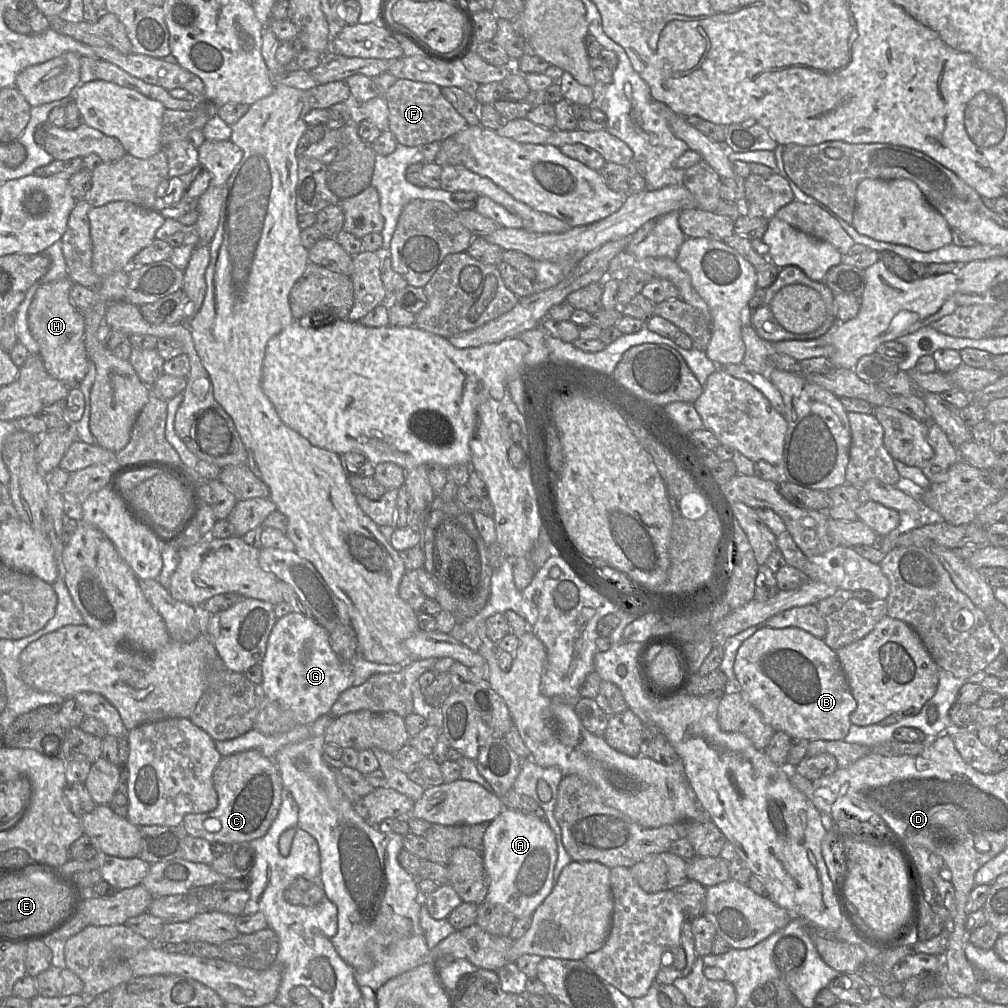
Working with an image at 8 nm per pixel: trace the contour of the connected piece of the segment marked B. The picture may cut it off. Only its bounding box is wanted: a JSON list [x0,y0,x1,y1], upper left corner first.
[733,626,856,740]

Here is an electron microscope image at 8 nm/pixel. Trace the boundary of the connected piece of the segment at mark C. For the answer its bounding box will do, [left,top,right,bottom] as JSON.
[181,750,284,844]

